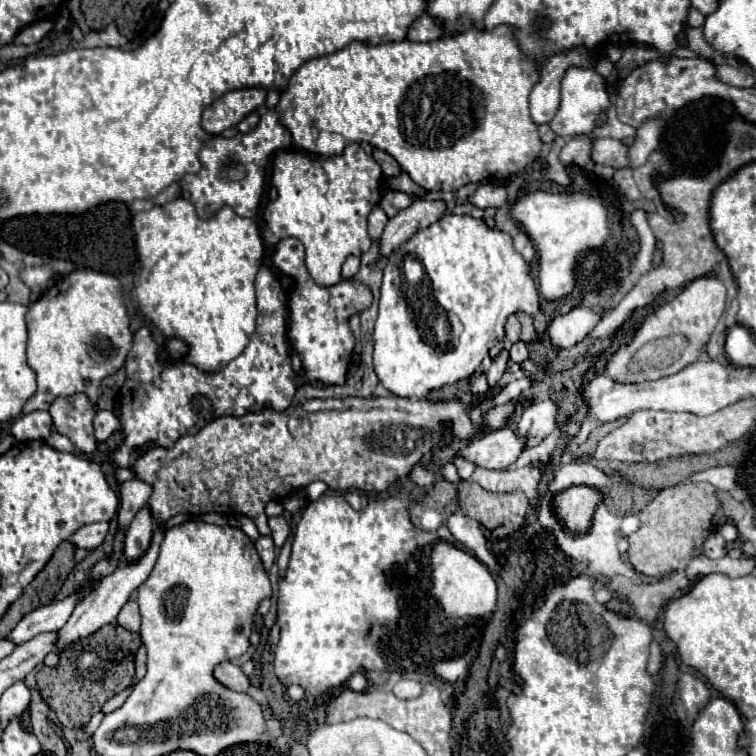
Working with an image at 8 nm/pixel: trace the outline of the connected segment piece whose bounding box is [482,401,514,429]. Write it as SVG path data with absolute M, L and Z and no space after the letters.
M512 401L506 403L506 405L502 405L502 407L496 407L496 409L488 411L488 415L484 417L482 425L484 425L484 427L490 427L490 429L498 429L498 427L504 425L506 417L508 417L512 411L514 411L514 403L512 403Z

